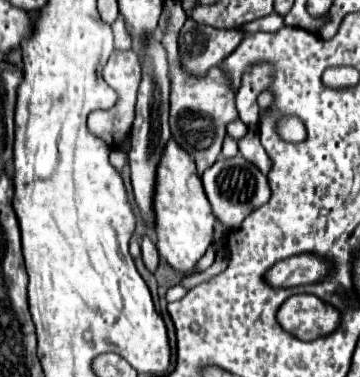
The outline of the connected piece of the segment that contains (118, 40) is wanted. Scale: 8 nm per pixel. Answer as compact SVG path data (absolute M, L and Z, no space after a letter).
M118 16L114 20L112 30L114 30L114 48L116 50L128 50L128 48L132 48L132 38L130 38L130 32L126 32L126 24L122 22L122 16Z

